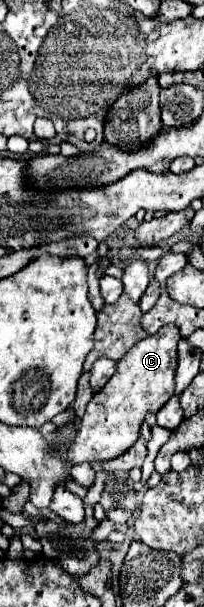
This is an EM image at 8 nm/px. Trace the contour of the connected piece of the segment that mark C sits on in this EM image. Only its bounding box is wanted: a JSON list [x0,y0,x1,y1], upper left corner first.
[67,324,181,462]

